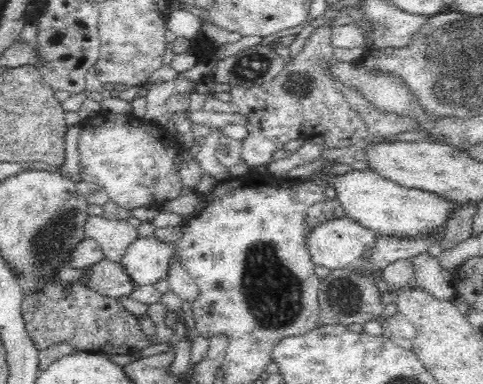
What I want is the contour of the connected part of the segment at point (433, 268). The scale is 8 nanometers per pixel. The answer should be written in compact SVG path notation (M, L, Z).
M428 252L412 258L417 286L434 298L450 301L455 294L451 271L444 270Z

